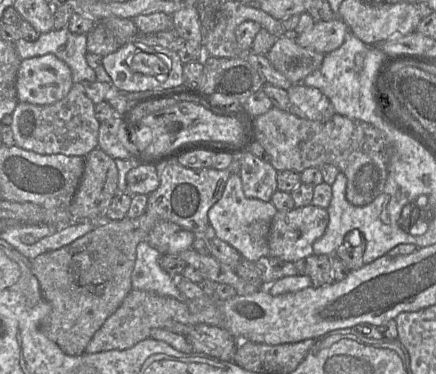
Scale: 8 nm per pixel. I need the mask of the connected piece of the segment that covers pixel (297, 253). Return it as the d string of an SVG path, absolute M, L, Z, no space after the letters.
M313 204L277 211L268 236L269 256L286 261L305 259L313 254L313 244L329 223L328 209Z

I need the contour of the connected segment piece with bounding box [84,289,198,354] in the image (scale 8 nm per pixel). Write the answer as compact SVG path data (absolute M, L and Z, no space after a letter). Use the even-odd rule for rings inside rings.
M132 289L119 308L107 318L85 348L84 353L94 354L109 350L125 350L150 337L153 329L165 329L186 336L197 325L186 303L176 298Z

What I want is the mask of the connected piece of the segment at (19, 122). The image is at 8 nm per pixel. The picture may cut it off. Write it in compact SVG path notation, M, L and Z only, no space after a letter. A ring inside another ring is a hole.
M74 83L68 95L54 104L36 105L19 102L11 115L10 127L15 139L15 145L22 149L42 155L63 154L85 157L98 147L98 134L101 123L95 115L95 104L86 95L81 83Z

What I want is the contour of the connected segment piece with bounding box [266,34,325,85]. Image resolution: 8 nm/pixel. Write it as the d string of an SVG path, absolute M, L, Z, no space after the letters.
M286 34L277 39L266 56L271 65L295 85L319 69L325 55L299 46L291 34Z

